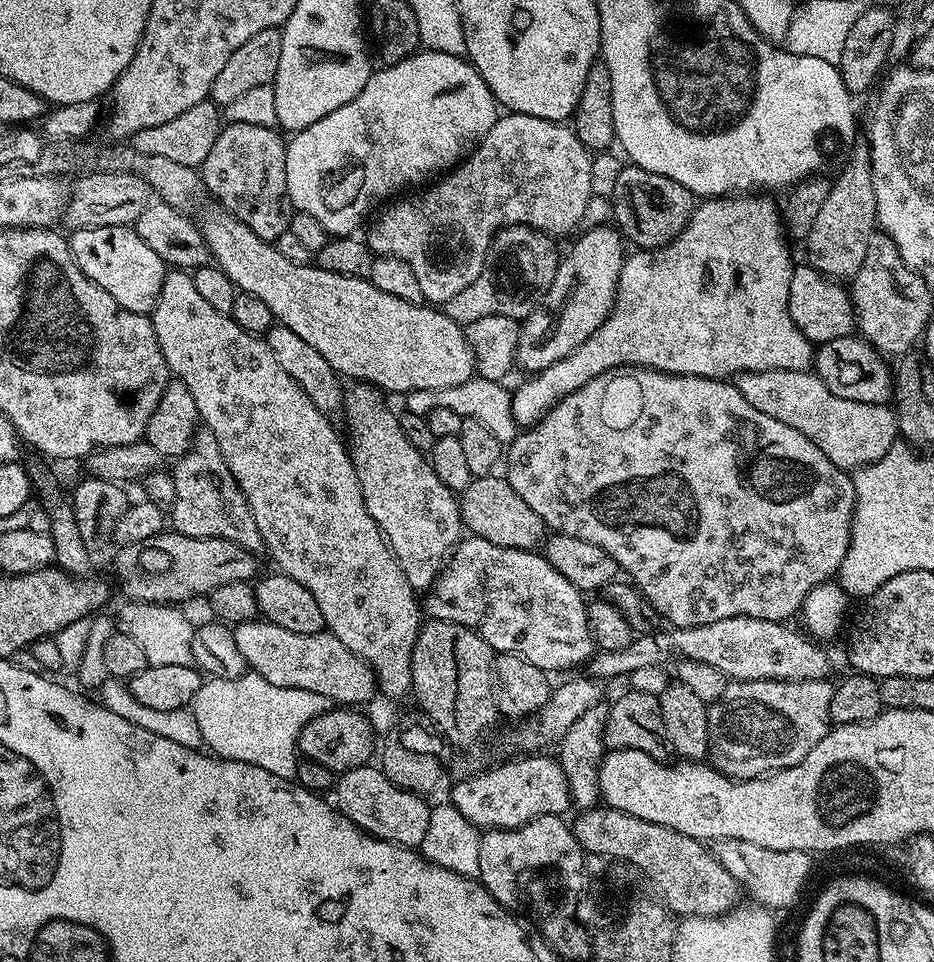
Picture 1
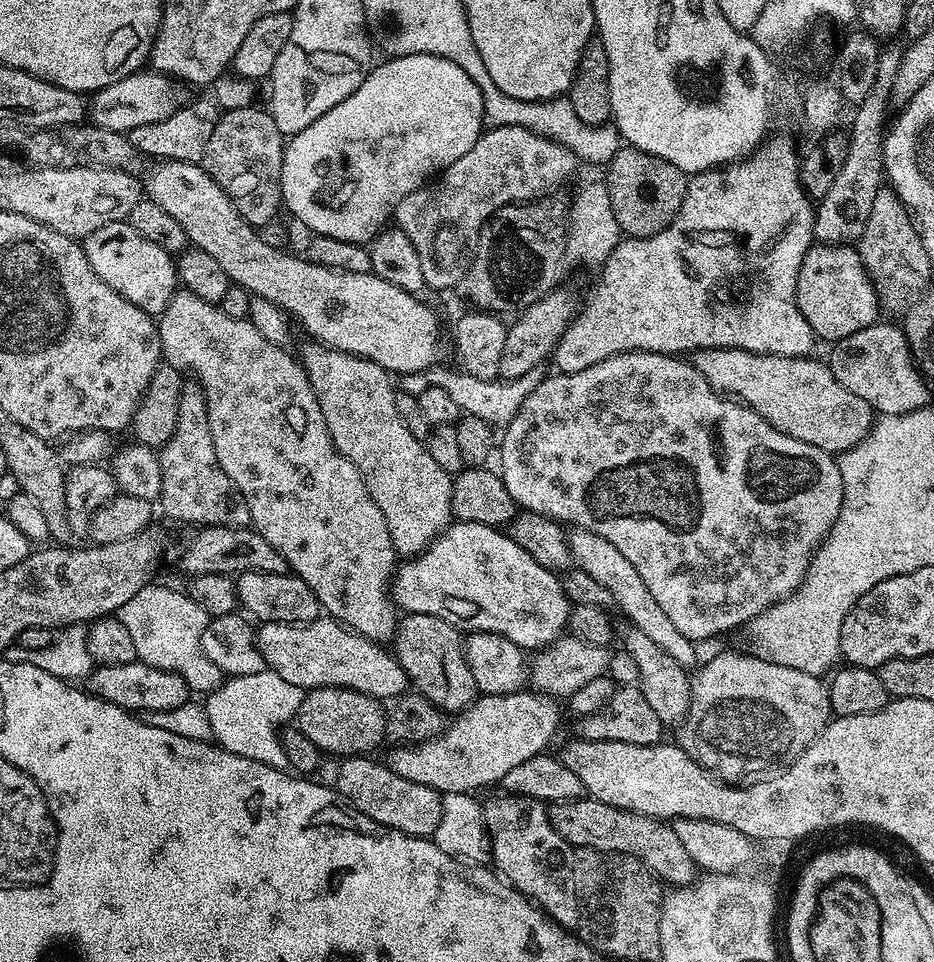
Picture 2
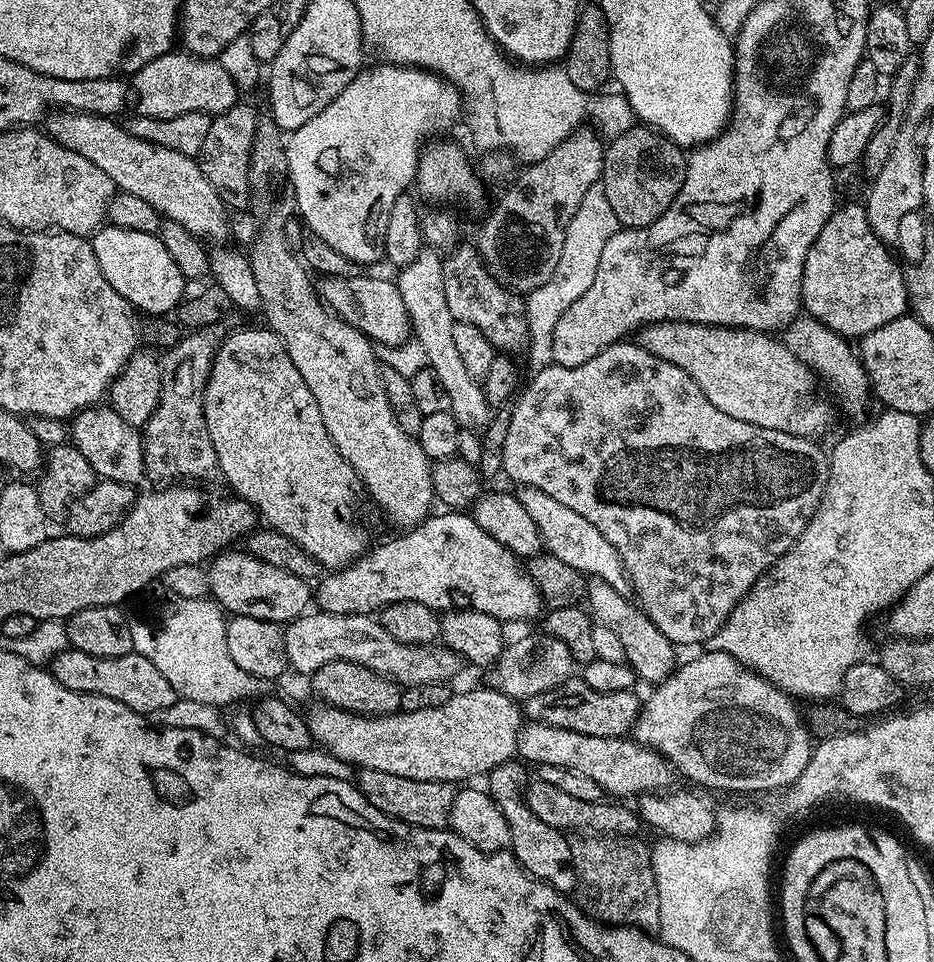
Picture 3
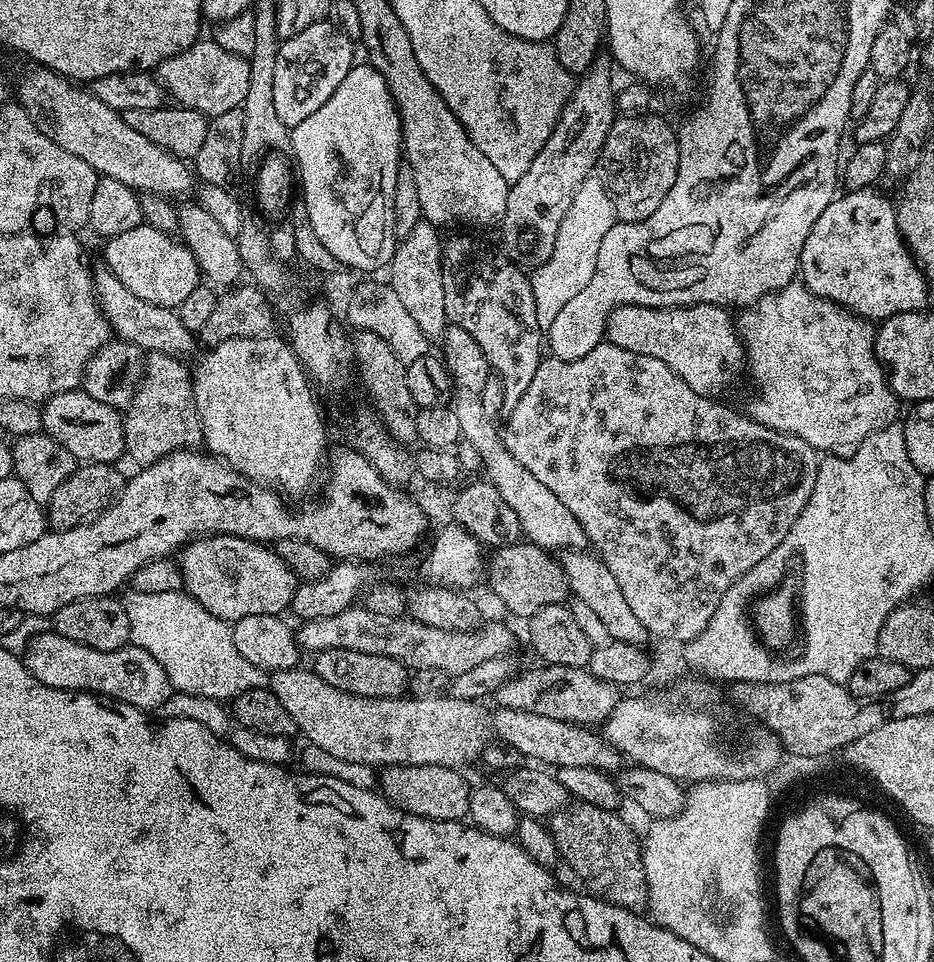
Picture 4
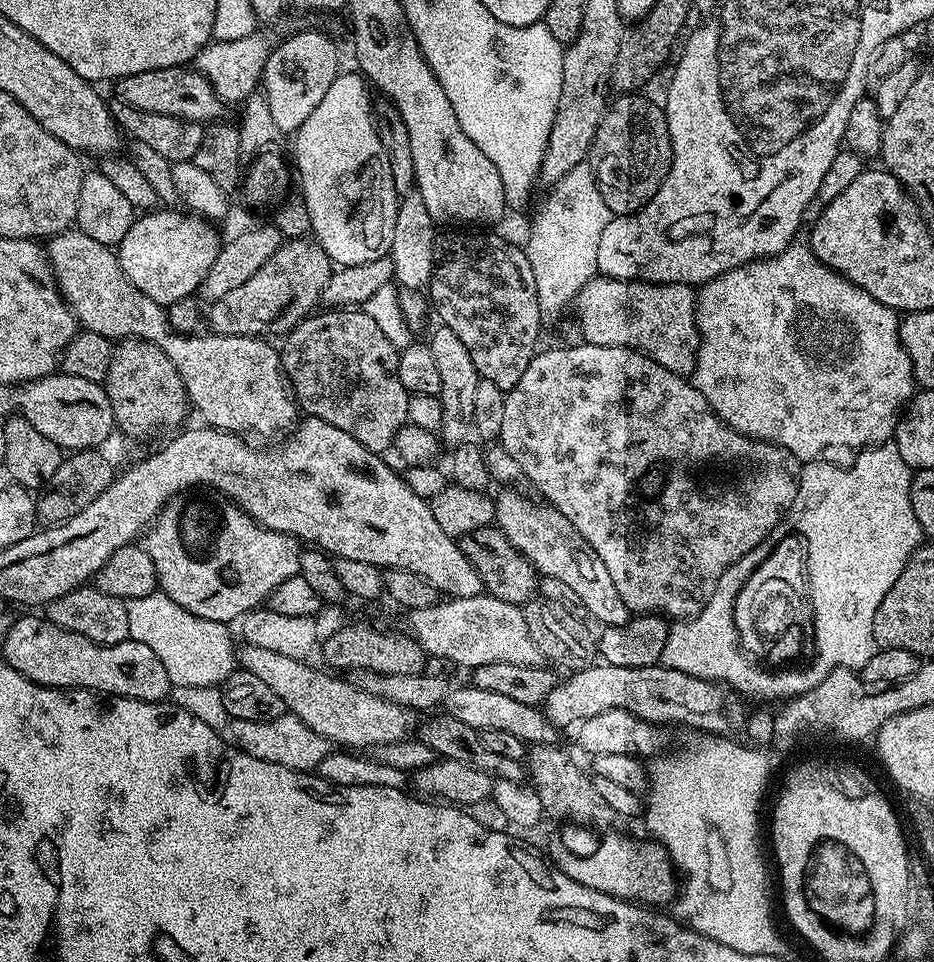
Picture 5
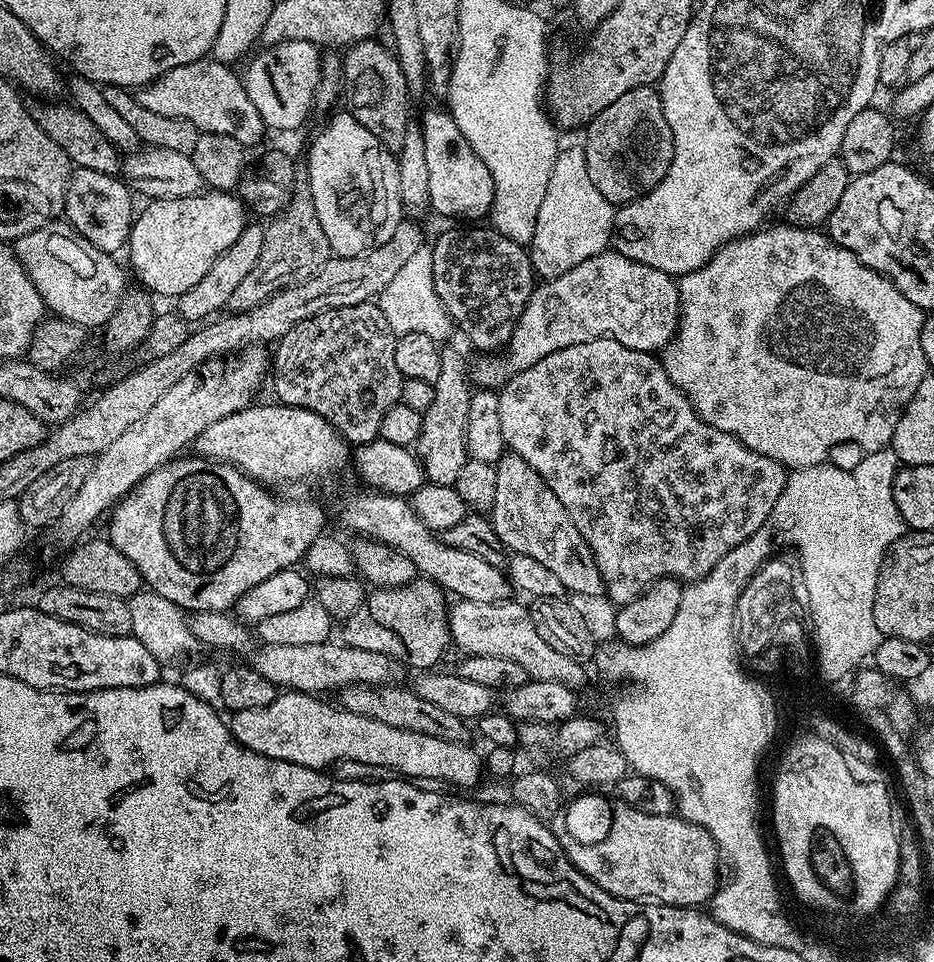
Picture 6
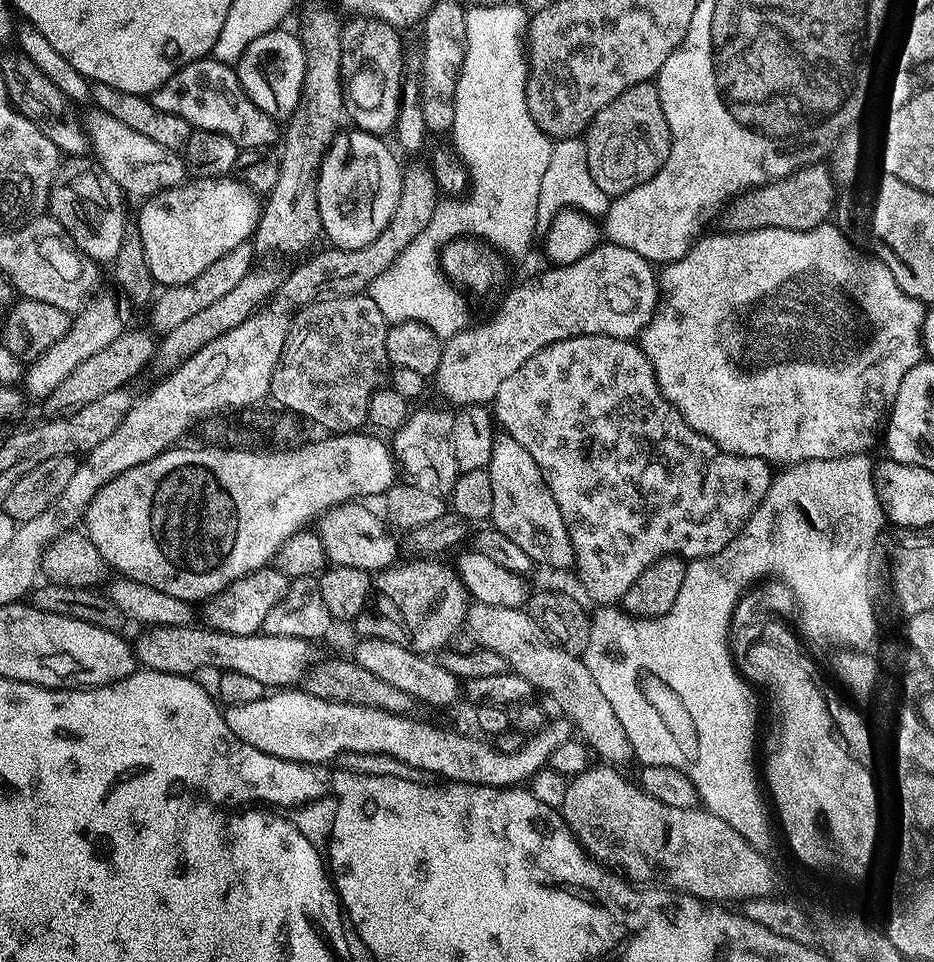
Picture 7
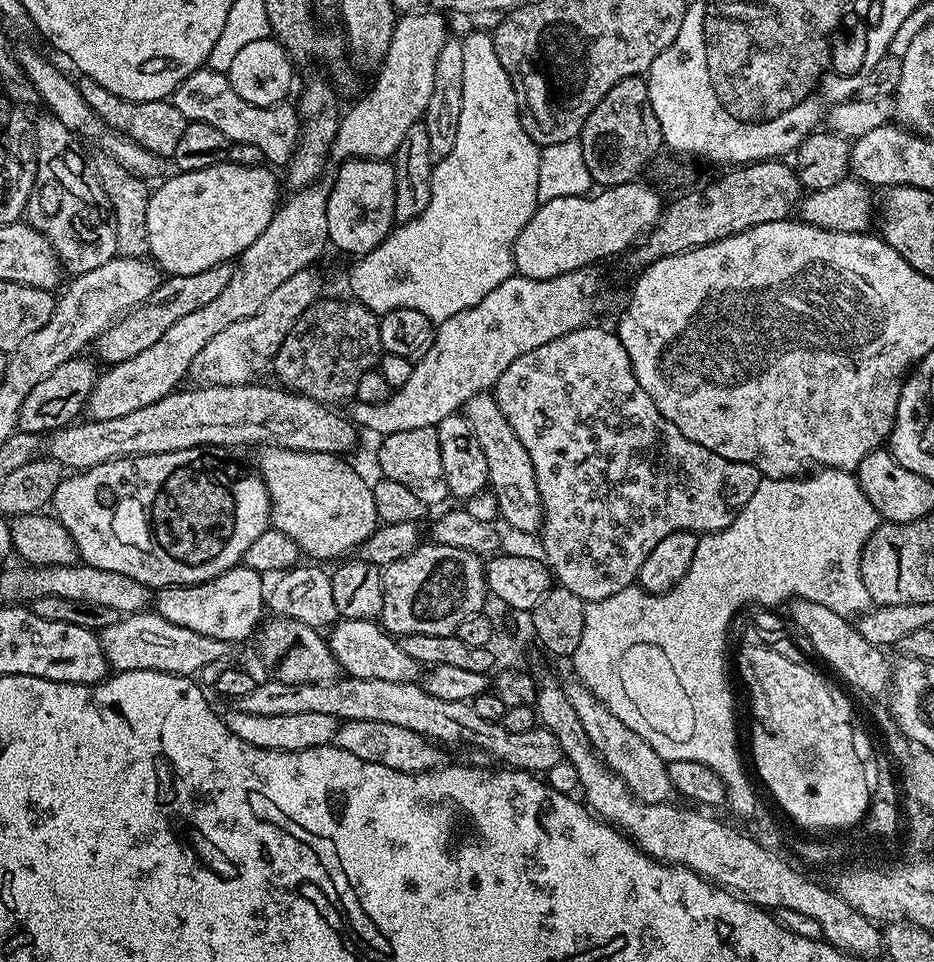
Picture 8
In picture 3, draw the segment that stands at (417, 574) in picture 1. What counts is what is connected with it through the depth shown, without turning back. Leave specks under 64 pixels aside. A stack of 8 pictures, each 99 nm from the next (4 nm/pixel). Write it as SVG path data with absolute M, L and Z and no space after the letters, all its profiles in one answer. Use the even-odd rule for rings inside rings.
M271 118L261 119L256 126L256 137L250 154L248 199L250 212L257 220L260 231L256 240L250 245L250 259L254 270L254 282L258 282L262 313L264 312L265 318L268 319L265 320L267 327L271 328L276 337L284 343L294 366L298 366L298 374L302 374L302 382L310 386L310 394L314 394L314 402L318 402L322 422L338 454L342 454L344 461L356 471L361 485L366 492L368 488L369 494L380 503L381 510L394 523L401 524L401 529L411 530L423 520L427 520L433 511L433 461L428 459L428 455L422 450L416 438L406 434L406 430L398 426L380 377L382 364L381 361L376 361L375 350L377 349L373 341L369 340L363 332L359 332L354 325L347 324L320 299L314 280L312 284L313 277L309 269L301 263L293 245L288 242L288 223L297 215L296 195L294 182L290 178L288 169L286 140L279 125Z

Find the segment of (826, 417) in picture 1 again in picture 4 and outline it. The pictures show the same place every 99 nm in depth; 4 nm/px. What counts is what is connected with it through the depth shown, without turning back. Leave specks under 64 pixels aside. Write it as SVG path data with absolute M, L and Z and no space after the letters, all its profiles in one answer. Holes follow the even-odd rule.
M624 304L608 315L607 343L666 362L690 390L719 397L724 384L735 378L745 363L744 345L733 319L719 304L692 304L688 308L651 308Z

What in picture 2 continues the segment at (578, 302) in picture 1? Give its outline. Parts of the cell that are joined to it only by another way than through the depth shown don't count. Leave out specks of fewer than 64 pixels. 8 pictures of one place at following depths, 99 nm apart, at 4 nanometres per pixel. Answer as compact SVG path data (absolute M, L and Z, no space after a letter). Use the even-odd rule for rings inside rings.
M560 291L548 292L543 298L533 302L530 307L523 309L513 319L517 319L516 321L508 324L506 346L502 350L502 360L498 362L499 379L522 378L522 374L534 370L534 366L538 364L544 364L555 352L556 344L562 338L568 325L572 323L573 316L578 312L578 304L572 301L571 294Z

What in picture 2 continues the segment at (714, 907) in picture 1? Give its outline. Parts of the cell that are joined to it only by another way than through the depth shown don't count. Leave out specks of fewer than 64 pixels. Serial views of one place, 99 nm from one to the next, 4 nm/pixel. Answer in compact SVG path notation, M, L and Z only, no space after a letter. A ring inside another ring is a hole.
M591 798L557 800L549 803L547 810L554 830L558 830L558 834L562 834L562 838L566 838L566 842L575 849L593 848L599 852L622 854L634 852L643 856L658 872L668 876L669 880L684 881L689 877L697 879L698 867L690 856L685 856L686 848L682 846L671 823L655 820L646 814L622 810L618 806L606 806L606 802Z

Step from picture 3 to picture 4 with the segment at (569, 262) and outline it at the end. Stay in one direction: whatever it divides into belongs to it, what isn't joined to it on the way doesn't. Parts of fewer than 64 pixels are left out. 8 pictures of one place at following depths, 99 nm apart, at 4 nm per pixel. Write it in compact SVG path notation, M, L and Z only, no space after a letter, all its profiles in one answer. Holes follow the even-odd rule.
M595 175L587 176L570 198L570 208L558 226L558 236L554 238L549 257L530 276L534 290L534 314L541 330L547 330L550 322L554 322L554 317L562 311L562 306L572 304L574 297L586 290L598 266L598 246L602 246L602 238L606 238L606 233L616 223L614 206L610 206L610 198L602 182Z

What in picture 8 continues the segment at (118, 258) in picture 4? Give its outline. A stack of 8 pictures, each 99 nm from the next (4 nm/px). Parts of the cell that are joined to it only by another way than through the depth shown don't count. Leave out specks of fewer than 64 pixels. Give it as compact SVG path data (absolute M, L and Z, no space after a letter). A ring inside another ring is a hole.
M225 162L206 166L202 170L177 171L176 176L170 177L165 184L157 188L155 185L146 206L146 234L151 259L168 276L198 274L202 270L210 270L210 266L235 261L240 253L252 245L254 238L258 238L258 234L270 226L270 218L281 203L280 184L271 171L275 172L271 167L259 164Z

